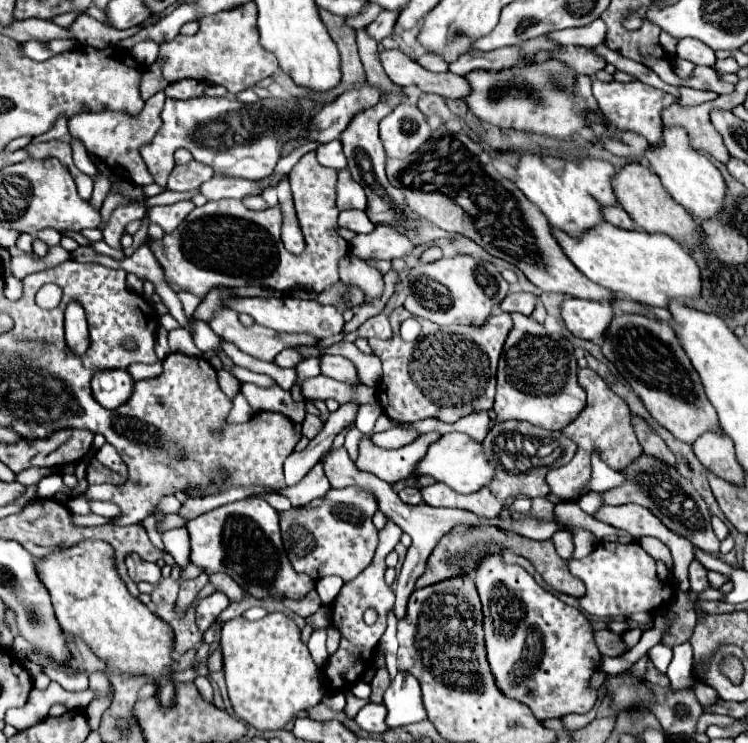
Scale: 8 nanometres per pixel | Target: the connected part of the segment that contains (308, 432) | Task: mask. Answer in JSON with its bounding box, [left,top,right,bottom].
[303,415,323,439]

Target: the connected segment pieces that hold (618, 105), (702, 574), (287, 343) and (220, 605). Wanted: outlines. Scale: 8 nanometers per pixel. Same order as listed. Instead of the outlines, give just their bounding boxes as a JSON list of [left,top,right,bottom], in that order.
[[593,81,673,145],[689,561,709,593],[209,309,319,361],[195,591,229,635]]

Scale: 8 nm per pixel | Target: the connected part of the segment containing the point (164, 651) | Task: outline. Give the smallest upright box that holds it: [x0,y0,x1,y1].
[35,541,173,705]

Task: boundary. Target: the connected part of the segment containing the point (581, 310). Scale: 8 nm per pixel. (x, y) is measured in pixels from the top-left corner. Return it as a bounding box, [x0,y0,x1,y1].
[561,297,613,339]

